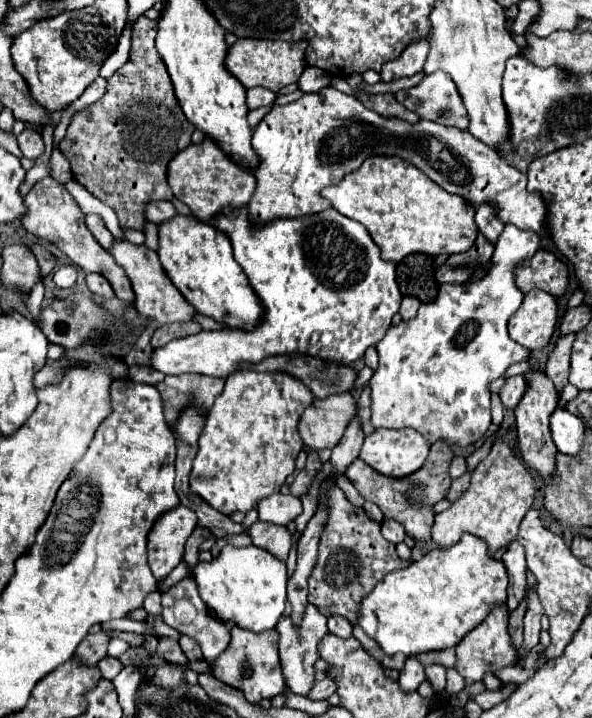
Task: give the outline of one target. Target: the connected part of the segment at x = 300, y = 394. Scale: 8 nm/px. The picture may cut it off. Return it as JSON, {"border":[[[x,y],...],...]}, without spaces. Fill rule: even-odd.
{"border":[[[247,369],[229,375],[223,393],[209,409],[207,423],[199,439],[197,457],[193,459],[193,471],[189,475],[191,491],[223,515],[233,515],[235,511],[247,513],[249,509],[255,509],[261,499],[279,493],[285,479],[295,471],[295,459],[303,449],[303,441],[297,433],[297,423],[311,401],[313,393],[291,375],[257,373]]]}

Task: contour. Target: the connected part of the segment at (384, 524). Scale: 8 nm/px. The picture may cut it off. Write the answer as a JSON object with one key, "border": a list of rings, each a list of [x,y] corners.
{"border":[[[383,519],[381,521],[381,533],[391,543],[401,543],[405,539],[405,529],[401,527],[401,523],[391,521],[391,519]]]}

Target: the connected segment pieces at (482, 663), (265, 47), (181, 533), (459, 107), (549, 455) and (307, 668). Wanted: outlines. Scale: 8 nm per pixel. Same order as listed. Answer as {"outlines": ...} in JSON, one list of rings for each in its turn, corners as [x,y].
{"outlines":[[[[495,605],[493,611],[485,617],[485,621],[481,625],[477,625],[473,631],[469,631],[461,643],[455,647],[457,649],[457,665],[455,669],[459,671],[459,675],[469,681],[483,681],[483,675],[489,671],[493,673],[499,667],[509,667],[515,665],[519,659],[519,651],[511,645],[509,633],[507,633],[507,621],[509,621],[509,613],[505,605]]],[[[237,39],[225,57],[225,67],[235,75],[243,87],[265,87],[269,91],[279,91],[285,85],[297,83],[305,69],[305,41],[267,41],[267,39]]],[[[179,505],[163,513],[147,537],[149,567],[157,581],[163,581],[183,559],[187,537],[197,527],[197,515]]],[[[435,71],[425,75],[419,85],[411,89],[403,89],[395,93],[395,99],[405,105],[409,111],[415,111],[421,119],[435,121],[441,125],[467,129],[469,117],[465,115],[465,105],[461,103],[461,95],[443,71]]],[[[529,371],[523,377],[527,381],[527,389],[525,389],[525,395],[523,395],[521,403],[517,403],[517,407],[515,407],[519,451],[521,451],[523,459],[525,459],[525,463],[529,467],[535,467],[539,471],[539,475],[545,479],[545,483],[547,483],[547,479],[551,479],[551,475],[553,475],[555,457],[557,457],[557,449],[553,447],[551,433],[549,433],[549,417],[557,409],[559,393],[553,387],[551,379],[543,371]]],[[[308,603],[303,623],[301,627],[293,627],[293,619],[289,617],[281,617],[281,623],[277,623],[277,633],[279,633],[279,657],[281,657],[281,665],[283,665],[283,675],[287,679],[287,687],[295,693],[295,695],[303,695],[307,697],[313,683],[315,683],[315,661],[319,659],[319,643],[321,639],[329,633],[327,631],[327,617],[321,614],[315,605]]]]}

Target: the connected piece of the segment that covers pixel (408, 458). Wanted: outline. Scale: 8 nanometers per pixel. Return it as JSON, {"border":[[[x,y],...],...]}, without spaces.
{"border":[[[375,429],[375,433],[365,437],[359,459],[363,459],[369,467],[373,467],[381,475],[401,479],[421,469],[427,455],[429,455],[429,445],[425,443],[423,435],[417,433],[415,429]]]}

